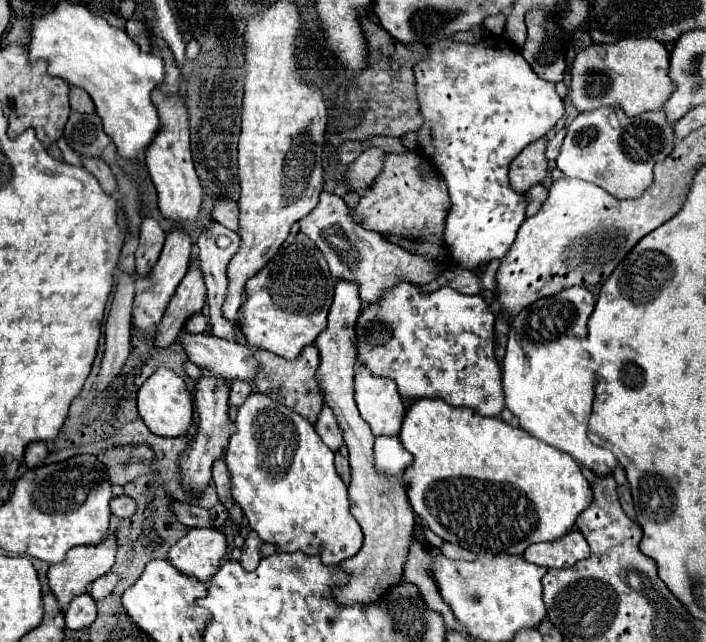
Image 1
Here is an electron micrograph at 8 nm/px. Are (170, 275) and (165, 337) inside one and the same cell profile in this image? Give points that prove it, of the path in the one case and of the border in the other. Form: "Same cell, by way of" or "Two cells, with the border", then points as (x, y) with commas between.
Two cells, with the border (152, 336), (156, 334), (159, 323), (162, 323), (165, 309), (175, 296), (175, 291), (183, 277), (187, 274), (191, 263)

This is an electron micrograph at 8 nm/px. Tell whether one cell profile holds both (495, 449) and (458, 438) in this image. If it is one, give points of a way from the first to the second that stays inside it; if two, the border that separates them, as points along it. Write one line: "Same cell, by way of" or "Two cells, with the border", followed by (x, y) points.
Same cell, by way of (474, 441)

